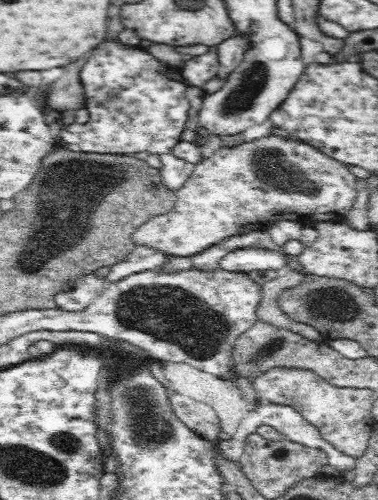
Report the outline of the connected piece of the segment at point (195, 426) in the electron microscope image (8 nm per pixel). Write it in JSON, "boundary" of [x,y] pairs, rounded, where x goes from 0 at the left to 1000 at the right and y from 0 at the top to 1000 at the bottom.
{"boundary":[[[455,788],[450,804],[466,832],[519,870],[558,882],[577,876],[582,838],[556,812],[476,788]]]}

